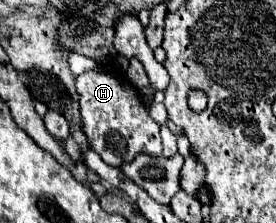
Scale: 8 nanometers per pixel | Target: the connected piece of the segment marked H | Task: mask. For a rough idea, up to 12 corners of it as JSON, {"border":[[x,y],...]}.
{"border":[[119,72],[77,76],[89,148],[161,156],[159,124]]}

